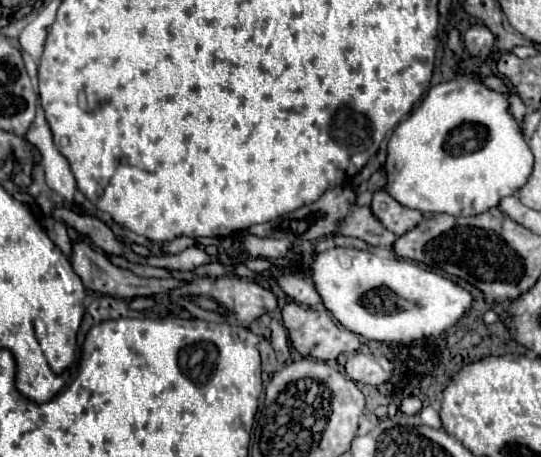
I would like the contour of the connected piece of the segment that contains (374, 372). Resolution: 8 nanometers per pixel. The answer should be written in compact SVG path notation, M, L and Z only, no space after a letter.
M357 352L355 356L351 356L345 364L347 376L353 378L355 382L361 384L385 384L391 380L391 374L395 372L395 366L389 358L381 356L381 354L361 354Z

